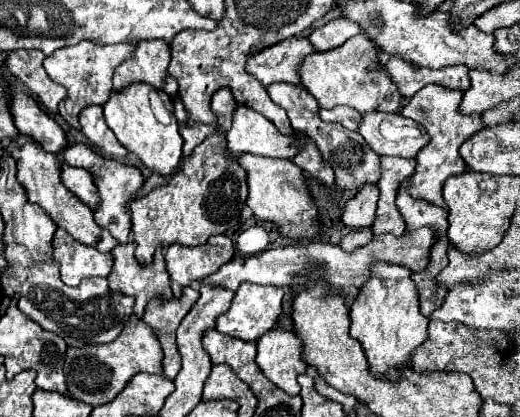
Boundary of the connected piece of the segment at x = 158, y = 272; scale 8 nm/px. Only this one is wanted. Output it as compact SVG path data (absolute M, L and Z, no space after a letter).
M119 244L119 246L115 246L115 250L111 250L111 252L113 252L115 262L113 262L111 274L107 276L109 288L115 290L115 292L123 292L123 294L127 294L127 296L133 296L133 298L135 298L133 310L135 310L135 314L137 314L139 318L143 316L145 306L147 306L147 302L149 302L153 296L161 296L161 298L165 298L165 300L173 298L171 280L169 280L169 272L167 272L167 268L165 268L165 258L163 258L163 248L155 250L155 256L153 256L153 260L151 260L149 266L143 266L143 264L137 262L137 258L135 258L135 244Z

